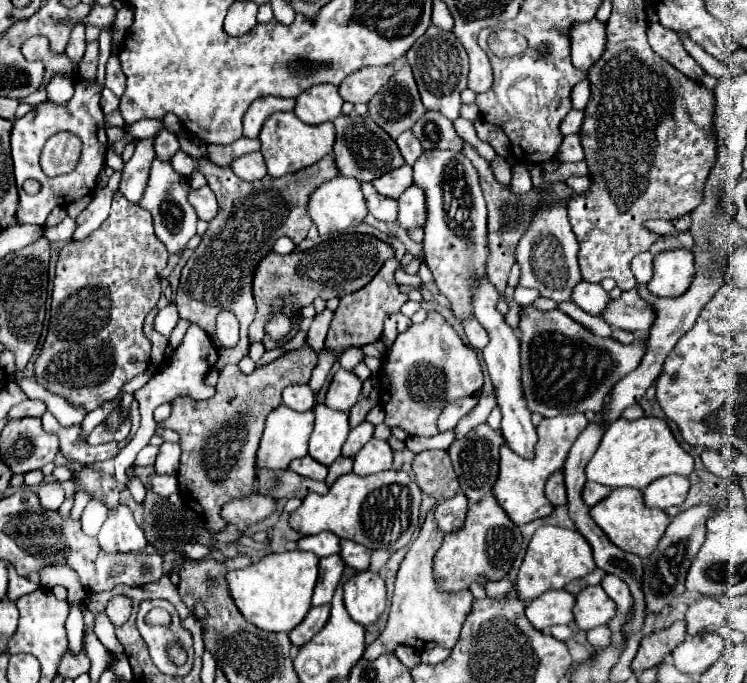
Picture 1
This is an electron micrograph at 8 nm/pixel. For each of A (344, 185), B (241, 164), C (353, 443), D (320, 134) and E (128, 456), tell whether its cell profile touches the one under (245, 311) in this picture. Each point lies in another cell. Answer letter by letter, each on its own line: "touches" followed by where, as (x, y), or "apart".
A: touches (310, 194)
B: touches (242, 178)
C: apart
D: touches (297, 170)
E: touches (200, 326)

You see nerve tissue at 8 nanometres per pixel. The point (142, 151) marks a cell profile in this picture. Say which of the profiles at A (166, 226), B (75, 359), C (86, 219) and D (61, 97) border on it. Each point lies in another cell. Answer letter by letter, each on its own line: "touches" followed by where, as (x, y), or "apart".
A: touches (147, 180)
B: touches (126, 198)
C: touches (120, 179)
D: apart

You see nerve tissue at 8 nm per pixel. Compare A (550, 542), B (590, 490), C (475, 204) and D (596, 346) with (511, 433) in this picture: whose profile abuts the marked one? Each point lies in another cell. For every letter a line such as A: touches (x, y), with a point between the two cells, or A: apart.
A: apart
B: apart
C: touches (470, 299)
D: touches (520, 374)

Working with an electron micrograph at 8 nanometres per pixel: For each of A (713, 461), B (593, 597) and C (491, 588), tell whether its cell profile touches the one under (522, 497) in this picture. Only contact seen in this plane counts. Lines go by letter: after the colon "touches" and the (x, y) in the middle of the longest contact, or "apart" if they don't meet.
A: apart
B: apart
C: apart

